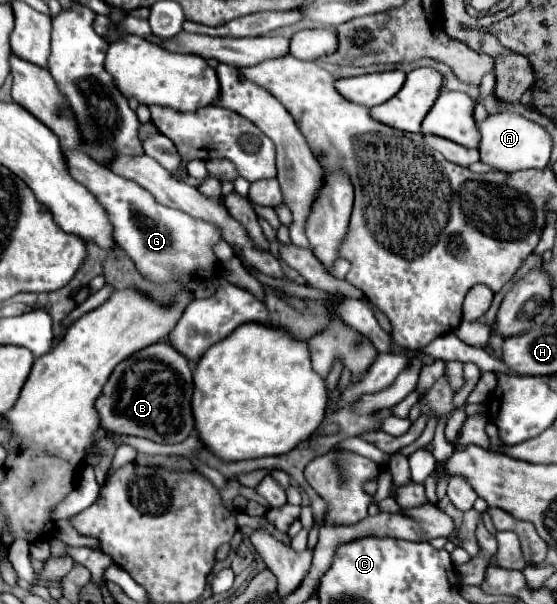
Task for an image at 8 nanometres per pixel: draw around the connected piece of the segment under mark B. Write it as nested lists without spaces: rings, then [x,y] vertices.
[[[156,342],[134,352],[114,368],[102,388],[100,398],[96,398],[94,408],[100,416],[100,428],[110,434],[140,436],[158,444],[184,442],[192,434],[192,370],[188,366],[188,360],[180,356],[174,348],[170,348],[166,342]]]

